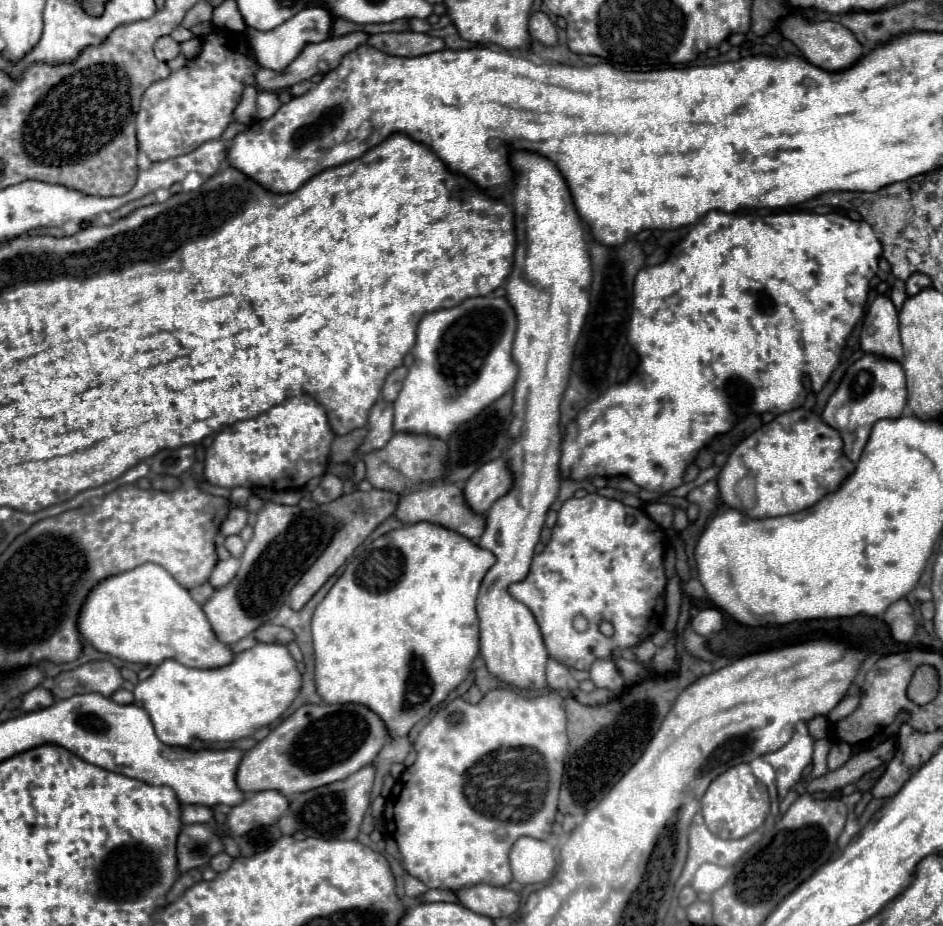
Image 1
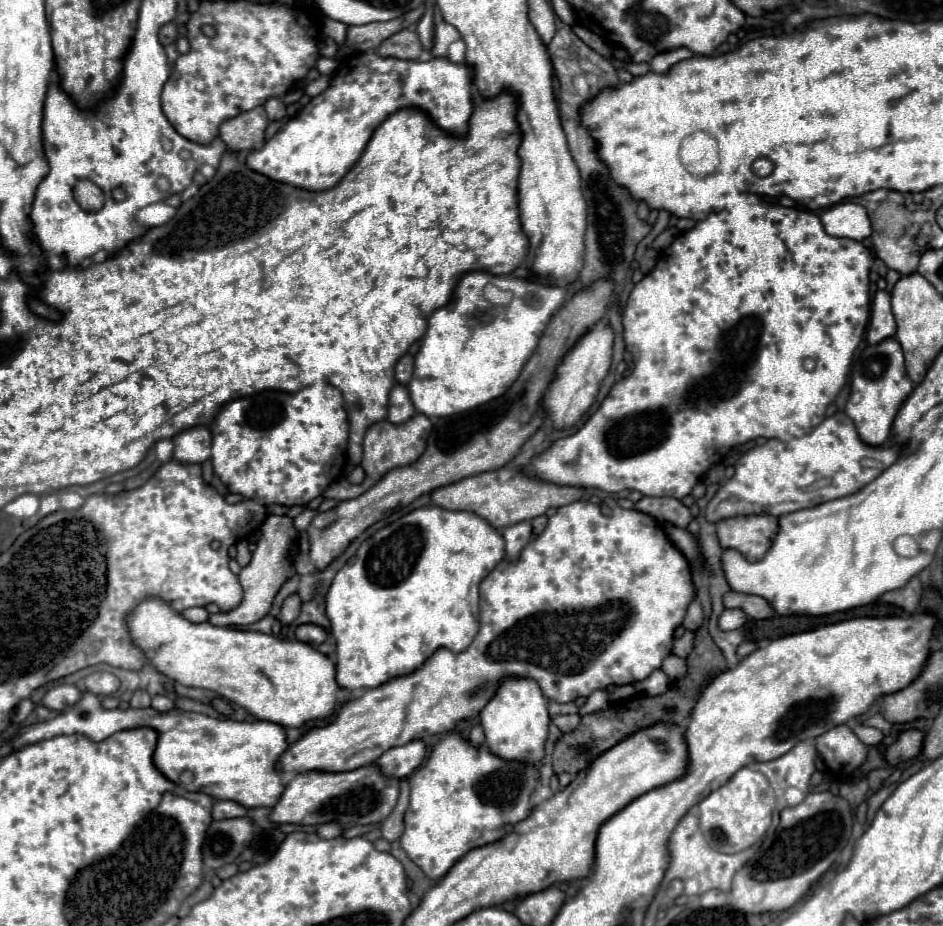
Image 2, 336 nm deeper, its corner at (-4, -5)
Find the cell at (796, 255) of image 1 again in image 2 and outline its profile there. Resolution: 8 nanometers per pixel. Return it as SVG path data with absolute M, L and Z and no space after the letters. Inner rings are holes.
M742 193L738 203L710 213L704 221L698 221L690 231L680 234L675 241L659 255L654 271L650 271L640 283L634 285L624 315L624 343L626 349L634 357L634 371L618 381L600 409L578 429L574 435L558 439L548 451L534 457L526 471L538 479L558 483L558 485L574 485L574 487L594 487L608 493L618 493L622 489L634 489L650 497L674 497L682 499L690 495L692 487L704 477L711 466L719 464L728 453L728 449L752 441L756 437L774 437L780 441L790 441L794 437L802 437L810 433L816 425L822 423L826 407L836 399L838 391L844 387L852 355L863 339L870 318L870 295L868 295L868 271L874 257L860 243L850 239L830 237L820 219L814 213L788 209L782 205L766 203L760 195ZM806 359L816 359L814 371L804 369Z

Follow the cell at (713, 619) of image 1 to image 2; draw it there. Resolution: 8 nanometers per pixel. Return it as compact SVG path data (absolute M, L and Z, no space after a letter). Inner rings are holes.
M726 609L720 615L720 629L722 631L732 631L732 629L740 629L746 623L746 613L742 609Z

